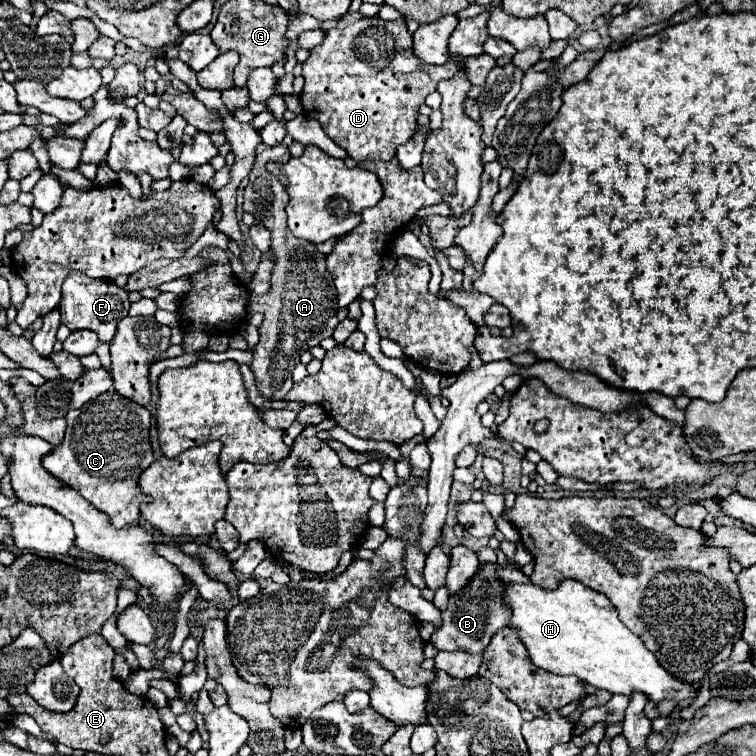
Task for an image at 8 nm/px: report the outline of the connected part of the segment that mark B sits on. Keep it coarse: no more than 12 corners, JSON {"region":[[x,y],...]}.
{"region":[[494,564],[442,612],[432,644],[480,654],[508,626]]}

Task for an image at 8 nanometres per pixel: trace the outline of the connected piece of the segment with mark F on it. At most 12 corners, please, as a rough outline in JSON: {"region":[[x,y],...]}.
{"region":[[72,272],[62,324],[110,342],[128,316],[128,292],[112,280]]}

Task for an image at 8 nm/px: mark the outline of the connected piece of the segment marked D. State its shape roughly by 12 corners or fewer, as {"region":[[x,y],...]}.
{"region":[[344,14],[302,64],[308,118],[392,160],[466,60],[412,54],[406,20]]}

